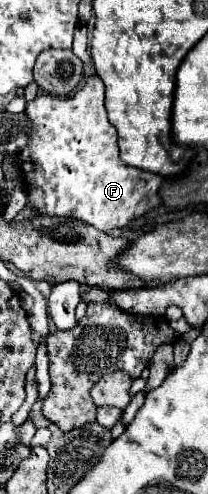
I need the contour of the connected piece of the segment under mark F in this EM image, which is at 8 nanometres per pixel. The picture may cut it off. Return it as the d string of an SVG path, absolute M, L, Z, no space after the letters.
M96 74L88 76L84 86L72 96L36 96L32 102L26 104L24 114L30 120L30 132L28 144L16 154L16 162L24 176L24 188L28 192L26 206L36 210L40 216L62 214L64 218L82 220L98 230L114 230L162 206L158 194L162 178L150 172L140 172L122 162L118 154L118 134L108 122L104 110L104 82Z

